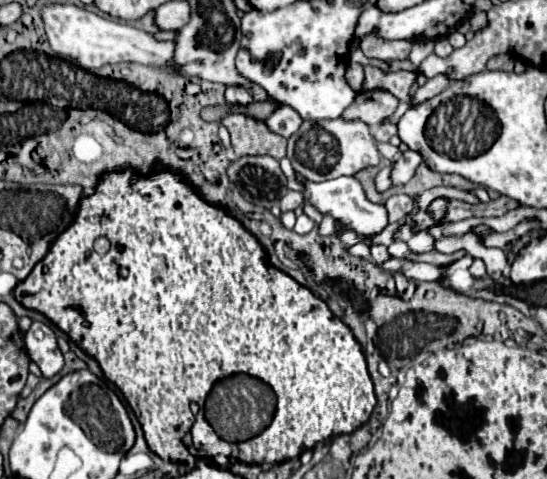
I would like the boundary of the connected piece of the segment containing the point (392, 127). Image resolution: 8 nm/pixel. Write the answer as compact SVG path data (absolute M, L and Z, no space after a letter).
M382 122L380 126L374 126L372 128L372 136L378 140L378 142L388 142L392 136L398 134L398 128L396 124L390 124L390 122Z

